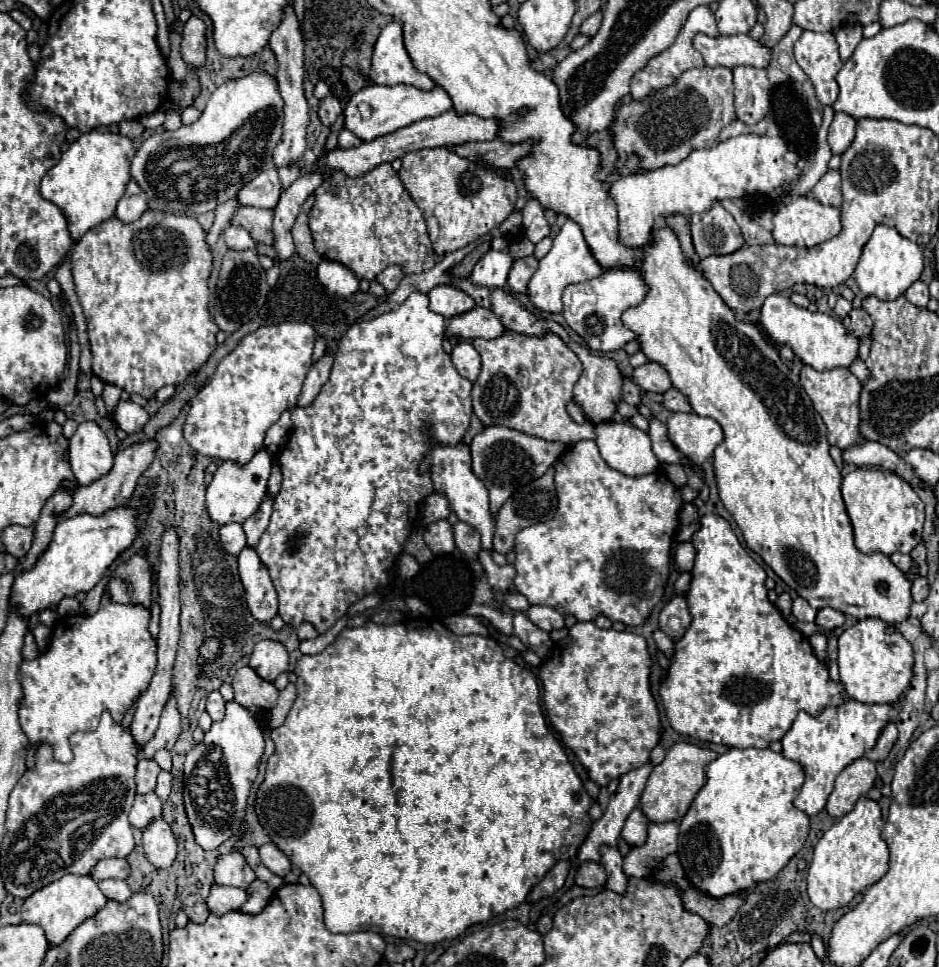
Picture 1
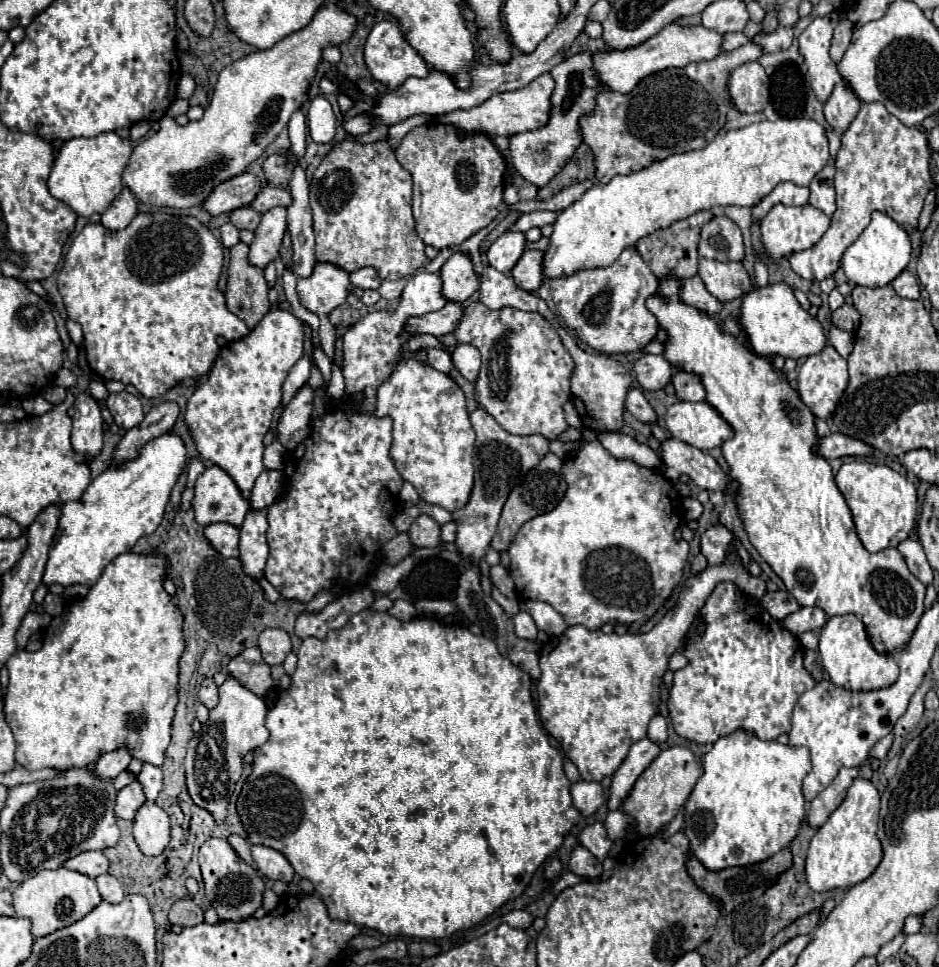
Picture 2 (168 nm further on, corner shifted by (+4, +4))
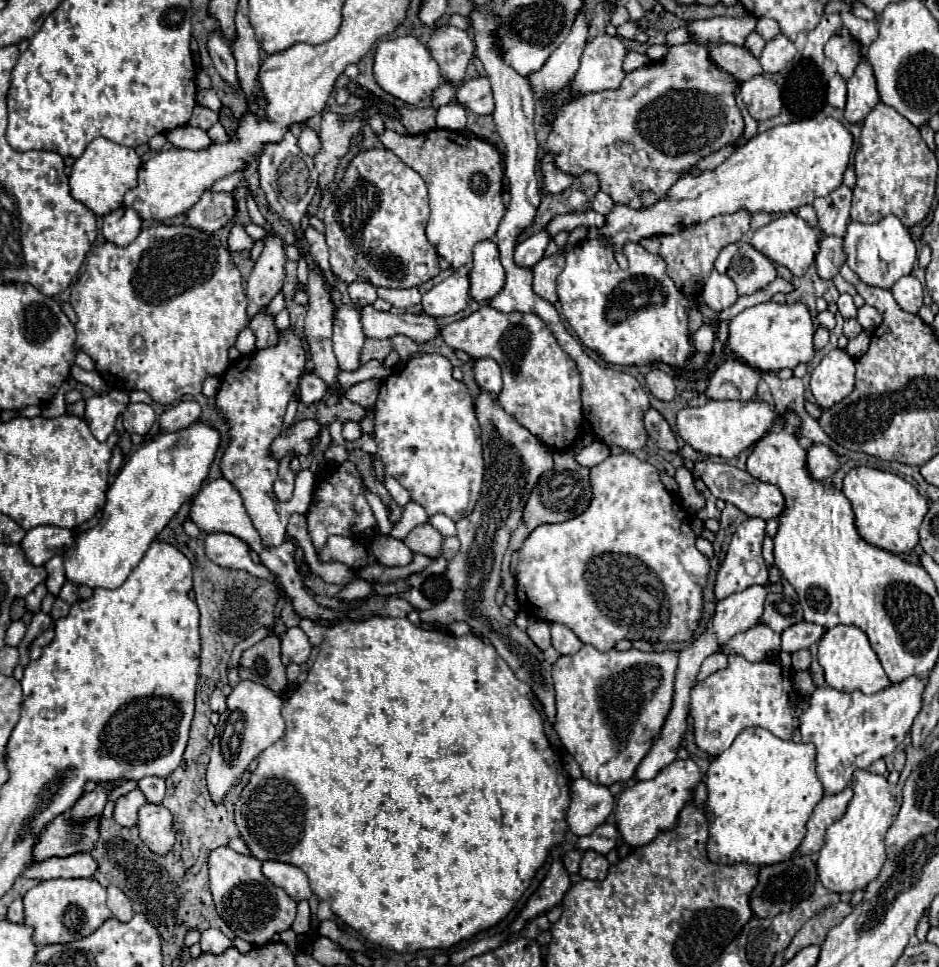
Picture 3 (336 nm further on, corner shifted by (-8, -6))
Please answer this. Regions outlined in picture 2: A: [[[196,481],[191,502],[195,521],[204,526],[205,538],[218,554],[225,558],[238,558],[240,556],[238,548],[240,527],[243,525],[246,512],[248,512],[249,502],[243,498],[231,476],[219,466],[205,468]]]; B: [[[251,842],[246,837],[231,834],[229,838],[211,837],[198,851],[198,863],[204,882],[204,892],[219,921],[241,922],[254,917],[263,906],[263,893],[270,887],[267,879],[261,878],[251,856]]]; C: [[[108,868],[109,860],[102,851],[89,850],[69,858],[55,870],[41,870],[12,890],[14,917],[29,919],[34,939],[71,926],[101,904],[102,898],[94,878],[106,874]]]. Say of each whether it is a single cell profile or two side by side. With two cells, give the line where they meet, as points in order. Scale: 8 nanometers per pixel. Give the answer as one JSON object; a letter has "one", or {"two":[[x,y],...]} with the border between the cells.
{"A":{"two":[[204,527],[208,523],[223,521],[239,529]]},"B":{"two":[[227,839],[226,841],[232,849],[255,867]]},"C":{"two":[[63,866],[84,873],[93,879]]}}

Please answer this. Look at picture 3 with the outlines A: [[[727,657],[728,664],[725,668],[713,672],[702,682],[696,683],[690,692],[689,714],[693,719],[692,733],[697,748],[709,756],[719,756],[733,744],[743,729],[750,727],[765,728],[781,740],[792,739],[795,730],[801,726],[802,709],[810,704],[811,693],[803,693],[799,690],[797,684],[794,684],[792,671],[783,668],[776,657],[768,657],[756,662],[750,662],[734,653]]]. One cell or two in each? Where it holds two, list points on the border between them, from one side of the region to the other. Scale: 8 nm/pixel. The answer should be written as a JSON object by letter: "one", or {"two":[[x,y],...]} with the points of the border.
{"A":"one"}

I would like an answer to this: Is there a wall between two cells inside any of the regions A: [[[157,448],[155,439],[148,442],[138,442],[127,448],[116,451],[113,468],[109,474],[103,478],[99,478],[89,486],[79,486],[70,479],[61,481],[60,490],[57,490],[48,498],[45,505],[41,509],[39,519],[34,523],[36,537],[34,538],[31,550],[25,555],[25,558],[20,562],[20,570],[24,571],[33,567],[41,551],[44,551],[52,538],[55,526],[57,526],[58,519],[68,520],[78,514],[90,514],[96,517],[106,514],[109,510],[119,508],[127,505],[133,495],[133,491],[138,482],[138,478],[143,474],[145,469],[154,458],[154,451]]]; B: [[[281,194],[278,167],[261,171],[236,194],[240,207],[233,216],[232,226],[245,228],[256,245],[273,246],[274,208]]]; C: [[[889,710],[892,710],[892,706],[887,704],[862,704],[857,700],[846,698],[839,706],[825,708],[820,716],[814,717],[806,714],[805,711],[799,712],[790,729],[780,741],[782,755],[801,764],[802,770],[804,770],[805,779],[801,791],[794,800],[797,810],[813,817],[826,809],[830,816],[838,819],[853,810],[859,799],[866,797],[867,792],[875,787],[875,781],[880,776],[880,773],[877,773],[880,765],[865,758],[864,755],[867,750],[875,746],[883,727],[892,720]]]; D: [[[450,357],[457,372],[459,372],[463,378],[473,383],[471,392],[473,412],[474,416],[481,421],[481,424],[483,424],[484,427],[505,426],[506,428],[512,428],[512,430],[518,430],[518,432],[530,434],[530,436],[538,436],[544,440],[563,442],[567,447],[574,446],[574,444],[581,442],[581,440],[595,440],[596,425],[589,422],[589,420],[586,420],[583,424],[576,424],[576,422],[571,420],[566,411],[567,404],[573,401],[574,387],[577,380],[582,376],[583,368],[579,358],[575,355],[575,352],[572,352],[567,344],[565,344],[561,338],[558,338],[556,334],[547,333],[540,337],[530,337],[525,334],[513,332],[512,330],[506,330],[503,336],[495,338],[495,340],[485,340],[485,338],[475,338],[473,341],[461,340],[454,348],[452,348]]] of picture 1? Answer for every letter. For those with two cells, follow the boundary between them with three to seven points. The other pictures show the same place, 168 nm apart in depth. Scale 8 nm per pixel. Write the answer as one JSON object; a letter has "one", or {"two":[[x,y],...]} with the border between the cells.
{"A":{"two":[[76,485],[72,492],[70,506],[58,518]]},"B":{"two":[[240,205],[257,207],[273,209]]},"C":{"two":[[863,757],[861,756],[851,761],[836,776],[833,788],[826,799],[825,808]]},"D":{"two":[[470,341],[469,343],[481,361],[478,376],[473,383]]}}

